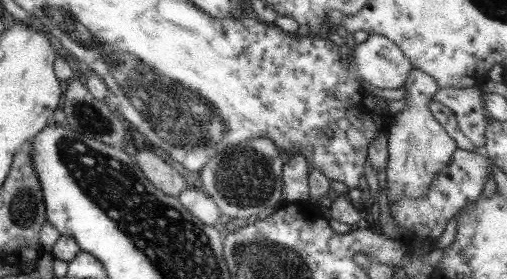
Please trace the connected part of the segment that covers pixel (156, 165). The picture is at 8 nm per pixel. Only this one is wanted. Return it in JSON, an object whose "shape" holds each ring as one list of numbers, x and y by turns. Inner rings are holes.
{"shape":[[143,150,136,154,135,161,149,182,169,196,178,197,186,189,185,186,190,186,189,180,185,180,174,166,161,160,153,152]]}

